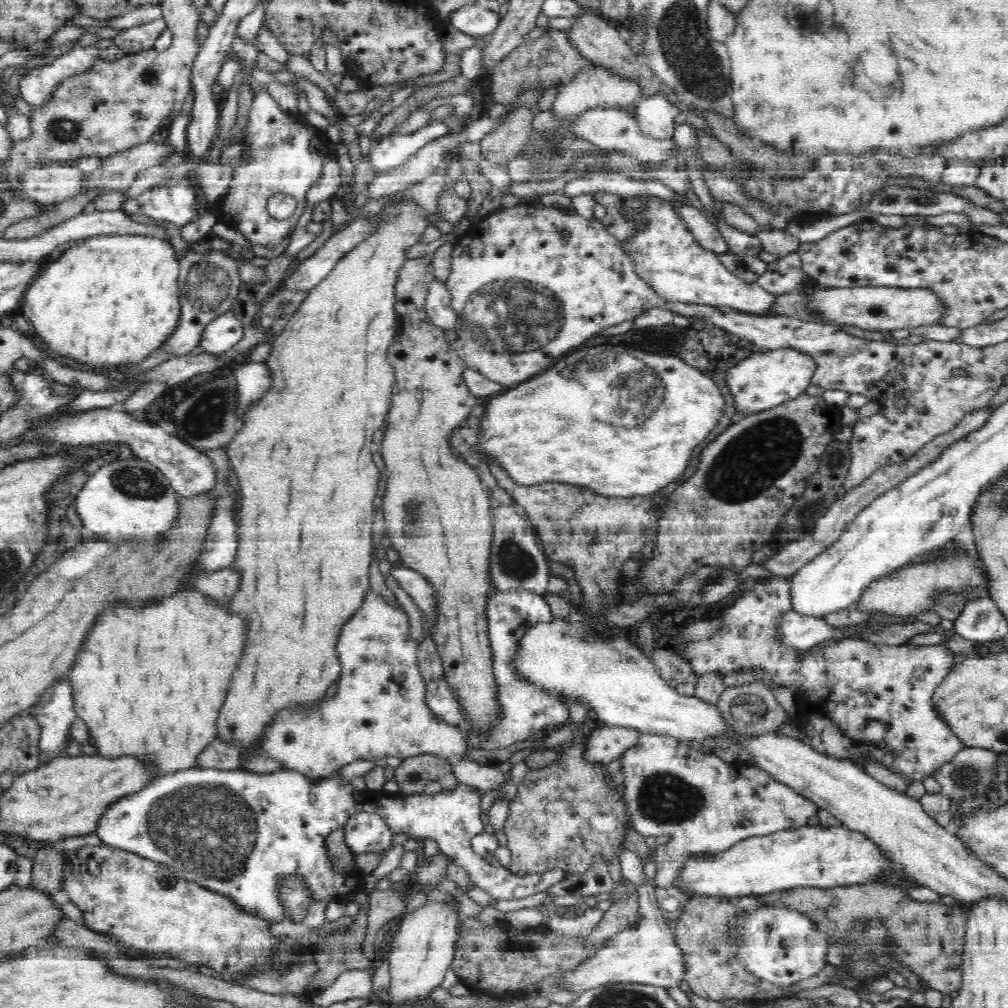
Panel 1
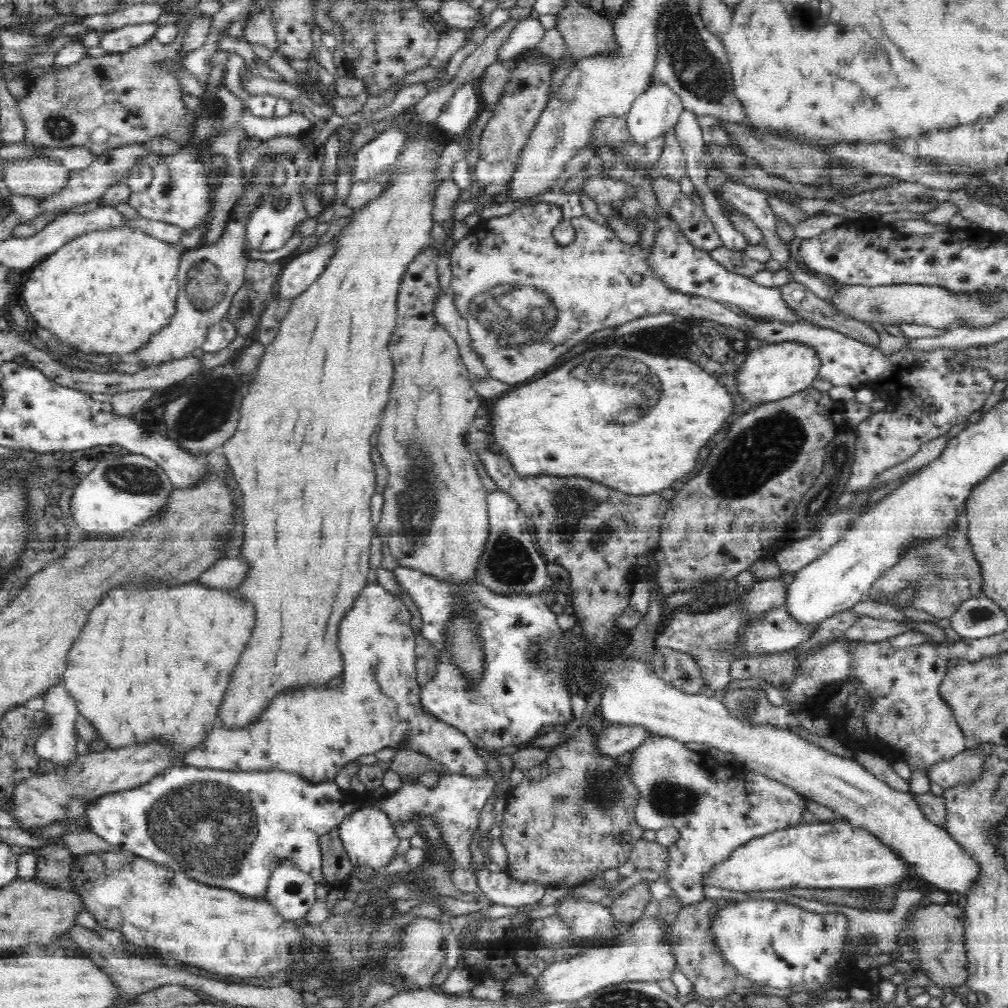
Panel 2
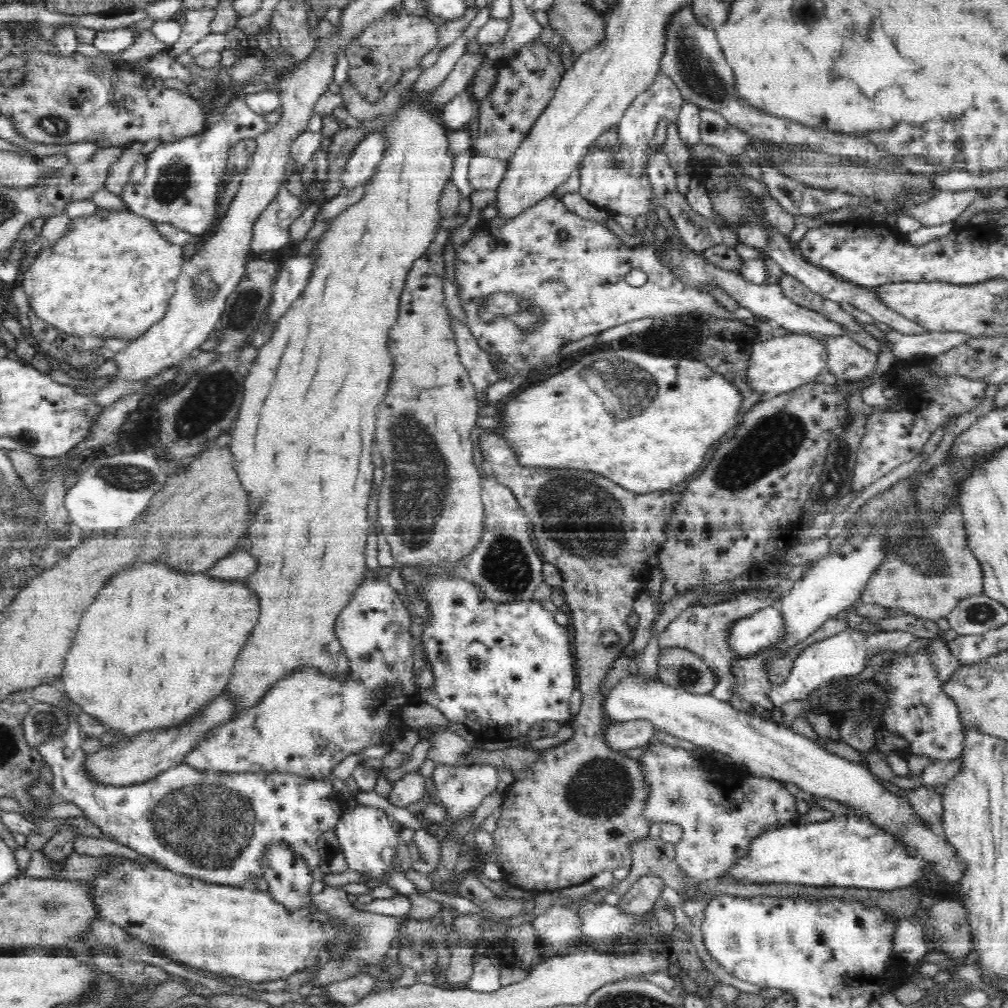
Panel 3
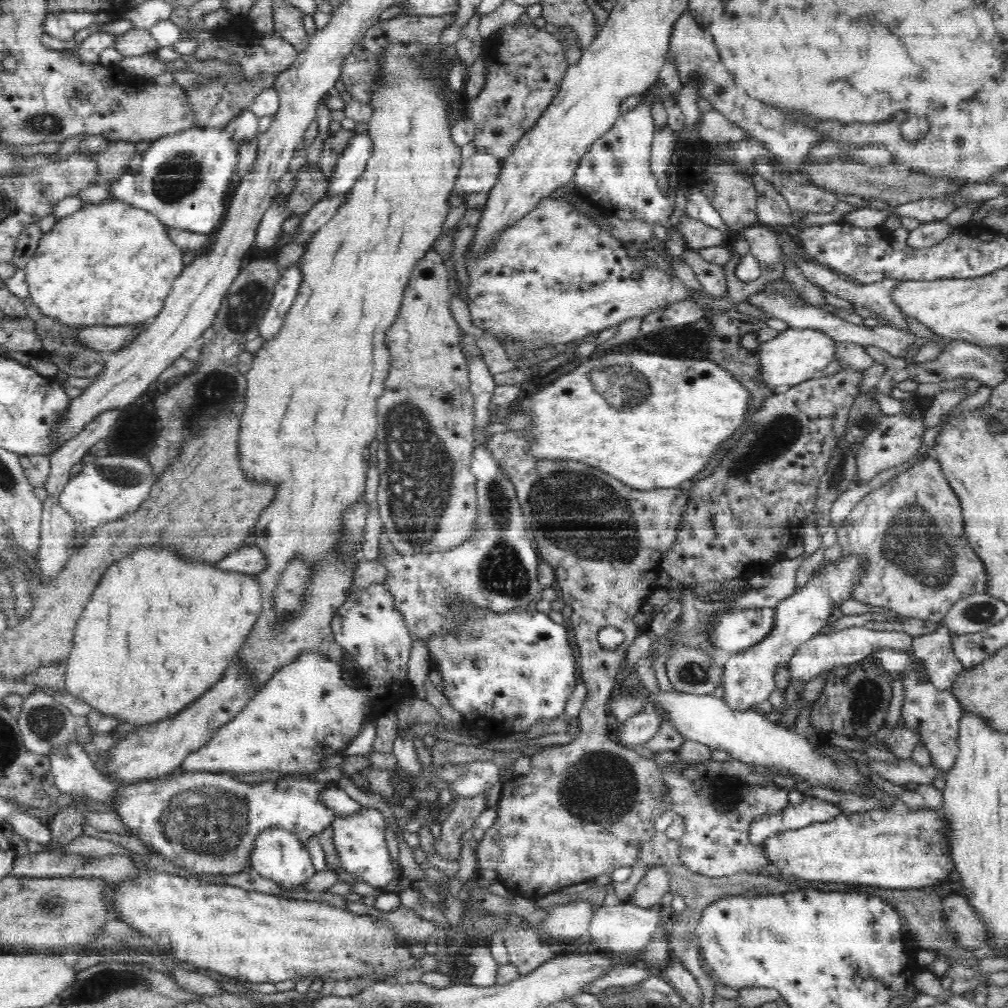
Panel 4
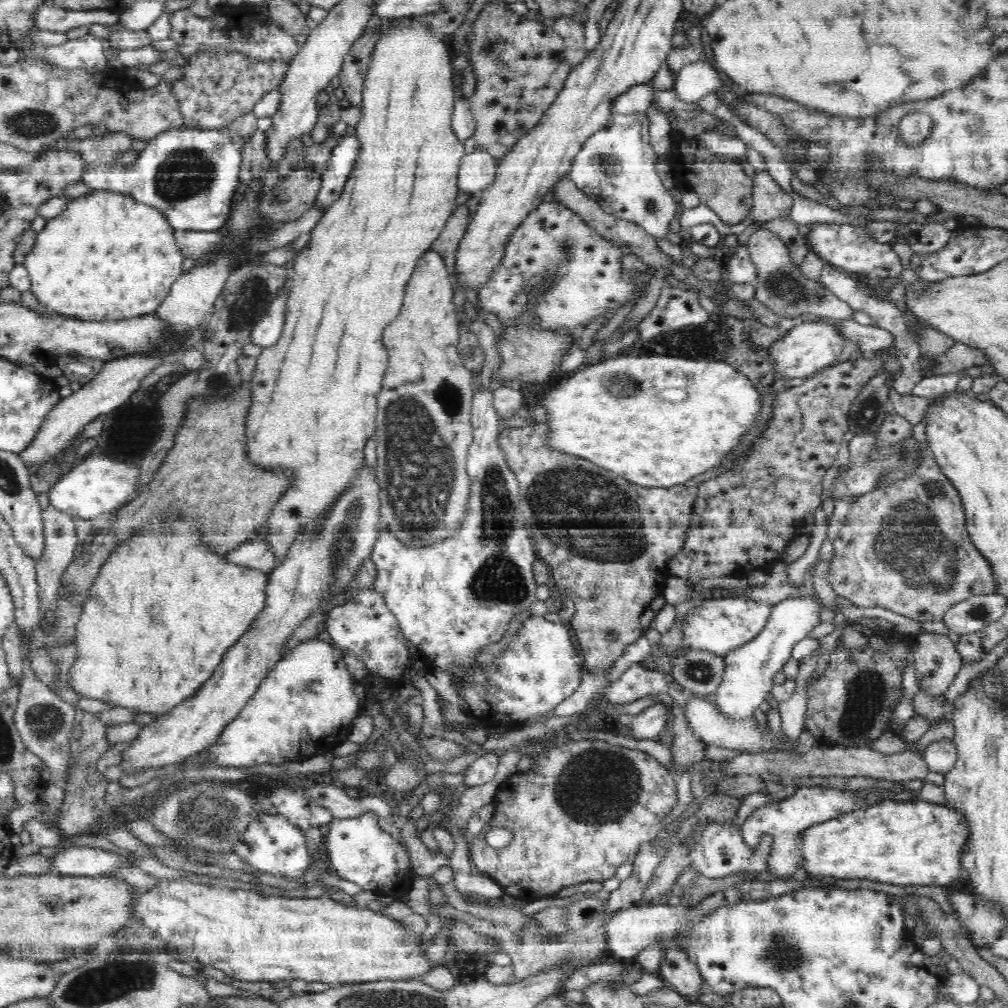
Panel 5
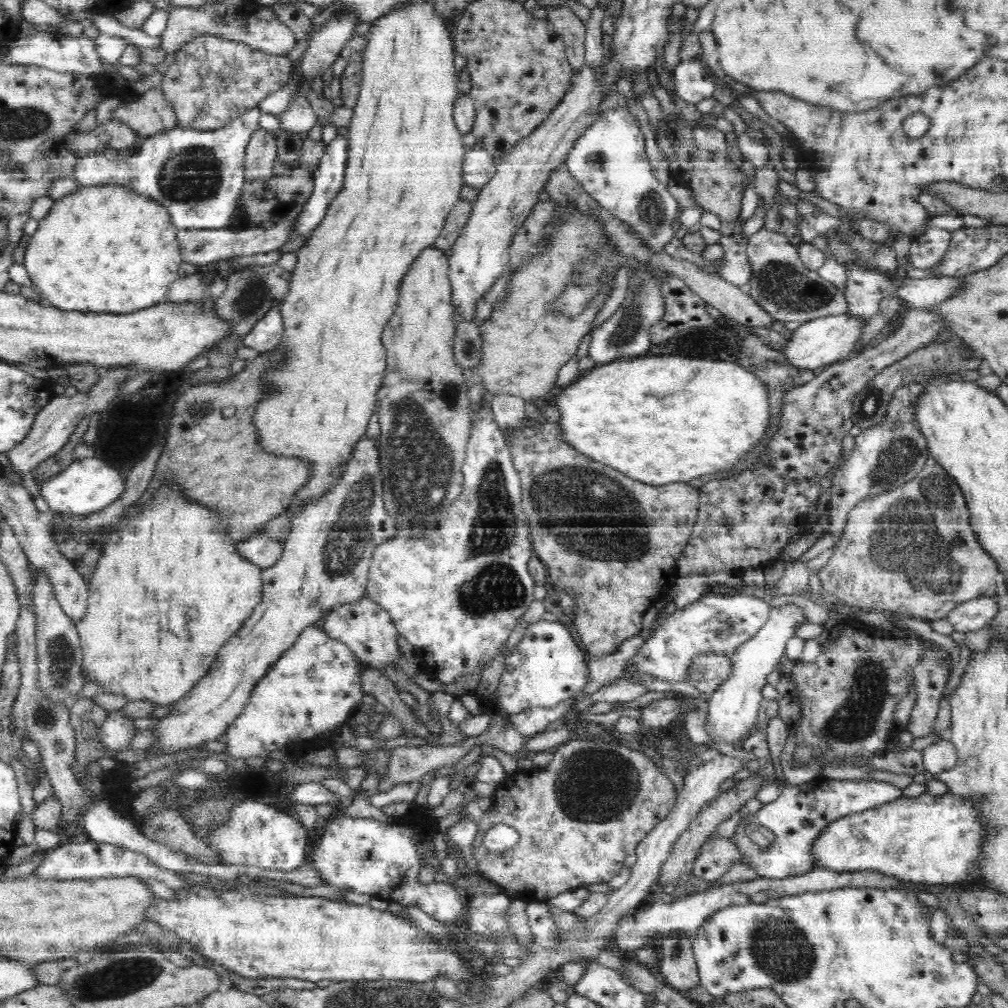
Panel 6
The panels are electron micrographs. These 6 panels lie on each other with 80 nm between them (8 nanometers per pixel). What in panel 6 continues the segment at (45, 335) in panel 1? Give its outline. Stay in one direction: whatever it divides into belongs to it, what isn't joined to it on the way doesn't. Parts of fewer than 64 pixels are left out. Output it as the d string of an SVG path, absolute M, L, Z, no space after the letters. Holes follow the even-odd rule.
M78 185L73 193L70 193L60 200L55 200L52 204L48 216L38 221L36 232L30 237L23 265L26 267L30 280L35 288L40 288L46 300L60 308L60 310L80 310L80 312L134 312L134 310L145 310L153 307L154 304L166 301L168 288L174 281L178 280L178 268L182 264L183 257L176 234L179 228L171 224L171 219L166 207L154 202L154 199L146 199L144 195L138 195L126 186L98 186L87 187Z

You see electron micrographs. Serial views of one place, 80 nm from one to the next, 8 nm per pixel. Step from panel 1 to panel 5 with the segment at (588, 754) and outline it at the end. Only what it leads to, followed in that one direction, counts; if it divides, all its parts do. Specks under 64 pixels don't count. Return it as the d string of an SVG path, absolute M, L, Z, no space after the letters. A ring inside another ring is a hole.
M664 703L647 704L644 710L632 716L630 737L638 740L657 739L658 734L668 724L670 711L673 713Z

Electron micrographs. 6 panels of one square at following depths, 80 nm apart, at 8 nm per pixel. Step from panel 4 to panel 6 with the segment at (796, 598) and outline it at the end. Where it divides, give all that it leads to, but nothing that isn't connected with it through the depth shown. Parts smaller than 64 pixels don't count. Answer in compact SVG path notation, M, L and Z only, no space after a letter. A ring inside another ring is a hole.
M786 606L786 608L773 608L769 612L769 618L764 626L736 652L732 652L730 657L731 674L720 686L709 694L708 712L706 714L705 724L708 726L708 736L711 740L718 740L724 744L738 744L744 742L748 732L754 728L757 721L759 708L761 705L762 686L767 683L766 678L776 670L776 664L785 654L786 643L794 636L794 628L800 620L806 620L800 607Z

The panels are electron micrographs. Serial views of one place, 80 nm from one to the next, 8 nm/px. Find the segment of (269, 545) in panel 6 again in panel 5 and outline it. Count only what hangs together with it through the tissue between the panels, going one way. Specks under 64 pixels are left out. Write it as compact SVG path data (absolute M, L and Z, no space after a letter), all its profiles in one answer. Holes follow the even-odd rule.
M262 540L246 541L240 547L227 552L224 557L226 562L234 566L256 569L267 574L275 567L273 550Z

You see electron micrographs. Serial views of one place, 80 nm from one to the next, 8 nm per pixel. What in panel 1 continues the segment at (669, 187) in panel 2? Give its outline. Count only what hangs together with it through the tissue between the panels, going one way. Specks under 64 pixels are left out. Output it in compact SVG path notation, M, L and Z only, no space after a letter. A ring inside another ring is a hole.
M690 203L674 205L680 211L680 215L686 221L686 225L688 225L702 248L711 250L716 254L724 254L726 251L730 251L717 226L710 222L702 211L692 207Z

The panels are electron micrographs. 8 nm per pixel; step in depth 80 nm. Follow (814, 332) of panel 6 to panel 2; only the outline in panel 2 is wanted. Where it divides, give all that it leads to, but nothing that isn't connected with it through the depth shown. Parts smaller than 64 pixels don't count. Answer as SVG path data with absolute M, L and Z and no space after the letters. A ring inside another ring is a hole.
M764 343L760 348L752 350L738 370L738 390L748 402L770 402L777 403L786 397L794 396L798 392L805 391L817 379L822 361L814 348L804 343Z

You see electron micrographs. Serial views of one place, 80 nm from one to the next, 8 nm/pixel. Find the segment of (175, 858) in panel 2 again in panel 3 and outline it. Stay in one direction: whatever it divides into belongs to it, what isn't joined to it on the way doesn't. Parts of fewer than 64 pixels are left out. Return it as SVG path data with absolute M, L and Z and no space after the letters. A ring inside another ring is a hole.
M61 708L68 715L68 728L62 736L38 744L38 752L52 769L54 788L64 800L73 806L80 806L92 824L100 826L102 832L114 836L124 846L150 856L166 866L166 869L190 878L200 878L203 882L223 887L244 886L252 876L260 876L260 859L272 843L284 841L290 849L302 858L310 868L319 866L319 846L316 838L332 830L341 819L344 806L334 800L334 786L326 780L309 779L298 774L216 774L208 770L192 768L186 763L162 771L154 780L132 787L101 786L95 784L83 772L83 733L71 723L78 716L69 708Z

